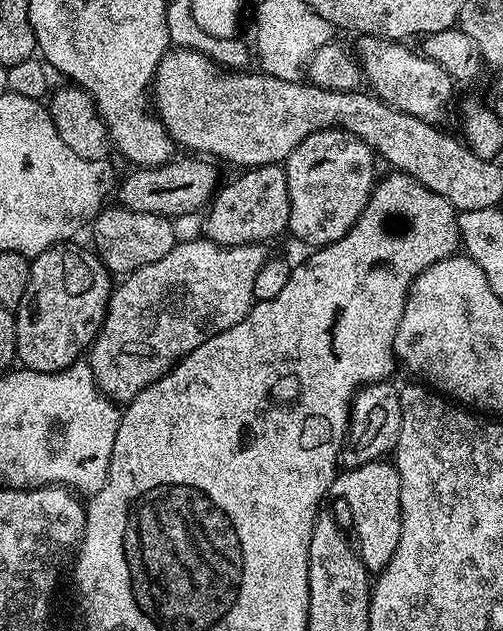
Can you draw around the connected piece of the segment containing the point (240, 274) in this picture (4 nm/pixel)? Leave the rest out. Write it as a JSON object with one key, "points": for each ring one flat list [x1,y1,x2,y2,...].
{"points":[[207,240,177,242,174,248,170,248,170,252,166,252,166,256,162,256,162,260,154,260,154,264,146,264,142,268,138,268,133,274,123,275,119,279,118,285,113,289,112,295,108,297,108,314,104,318,104,323,100,325,100,331,96,333,96,340,92,343,90,353,86,358,100,391,117,404,130,403,134,400,134,396,138,396,138,392,142,392,147,386,157,382,162,375,169,374,186,355,194,352,194,348,198,348,198,344,210,340,210,336,214,336,226,328,234,328,234,324,242,321,253,308,254,279,258,276,258,268,262,268,262,264,267,262,270,257,269,251,264,250,267,249,260,244,254,246,220,246,216,242]]}

